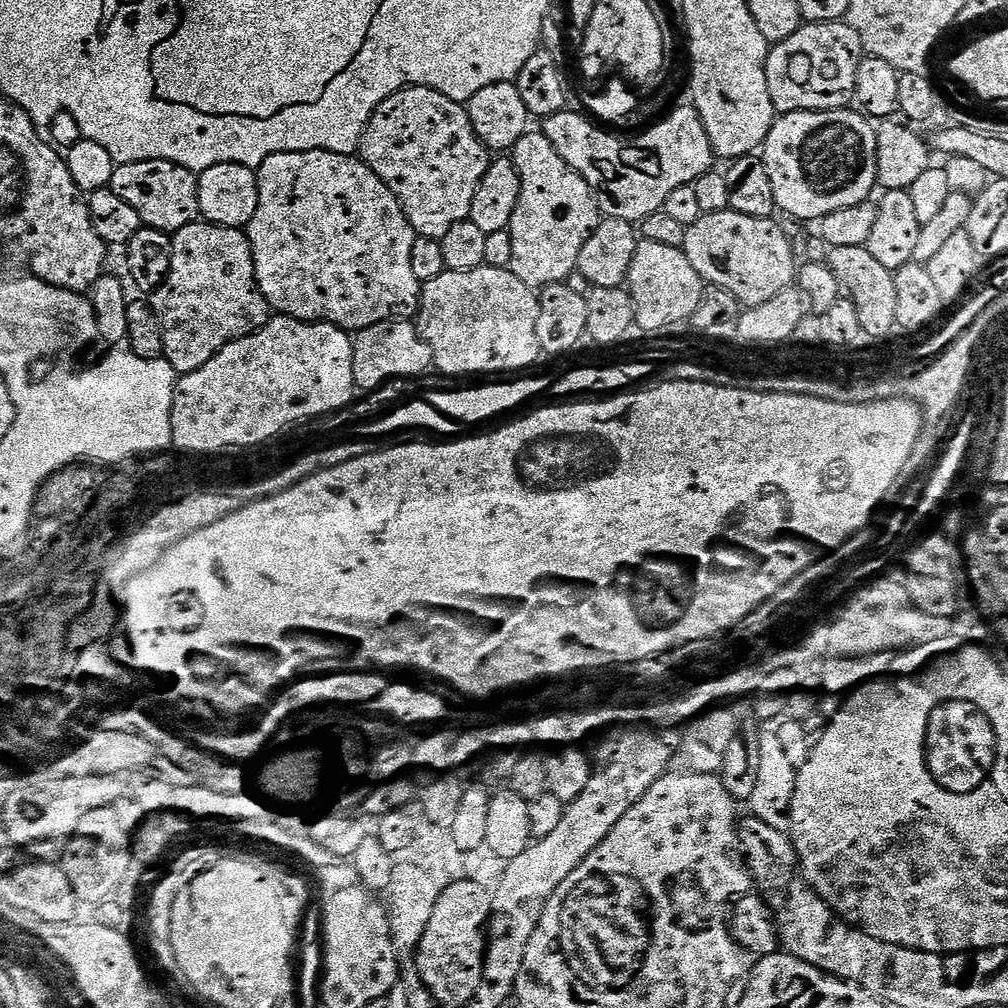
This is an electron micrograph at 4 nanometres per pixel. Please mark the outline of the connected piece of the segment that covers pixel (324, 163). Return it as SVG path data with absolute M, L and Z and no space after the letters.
M326 150L279 152L260 164L256 172L256 181L258 182L258 210L254 210L254 218L250 218L246 235L252 247L254 270L260 293L266 298L269 309L273 313L293 316L296 320L337 324L338 327L352 334L383 320L412 318L419 313L422 282L414 278L414 266L410 263L410 250L414 250L416 232L410 226L398 198L394 198L394 194L382 182L382 178L378 178L378 174L374 174L374 170L370 170L363 160L355 155L343 156Z

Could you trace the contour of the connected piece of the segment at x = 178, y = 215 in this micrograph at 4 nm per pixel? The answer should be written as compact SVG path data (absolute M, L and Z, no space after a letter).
M128 160L117 163L110 187L138 210L141 225L174 234L201 219L197 179L197 173L169 160Z

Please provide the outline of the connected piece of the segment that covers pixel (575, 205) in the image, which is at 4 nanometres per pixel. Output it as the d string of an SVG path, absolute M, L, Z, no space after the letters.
M529 130L524 133L522 138L518 138L518 142L510 150L510 159L512 164L518 170L520 175L520 197L518 198L518 206L514 210L511 222L508 223L507 230L512 235L512 241L514 242L514 258L512 259L512 266L510 271L519 278L522 282L526 282L533 290L539 290L547 286L547 284L559 284L567 281L569 277L577 271L576 263L578 258L582 254L582 246L586 246L586 242L590 238L590 234L600 225L602 219L602 213L599 208L596 207L596 197L593 193L592 187L582 179L578 173L573 170L568 163L561 158L558 154L558 150L554 150L554 146L548 138L544 136L543 131Z

